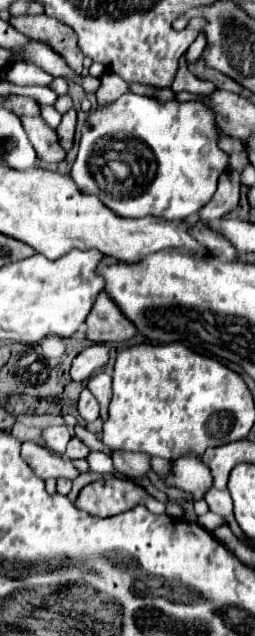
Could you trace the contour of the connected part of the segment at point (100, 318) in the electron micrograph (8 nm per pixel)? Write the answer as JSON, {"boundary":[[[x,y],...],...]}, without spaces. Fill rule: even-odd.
{"boundary":[[[100,292],[96,298],[86,324],[88,338],[94,342],[124,342],[136,334],[134,324],[122,316],[122,310],[114,306],[114,300],[106,292]]]}

